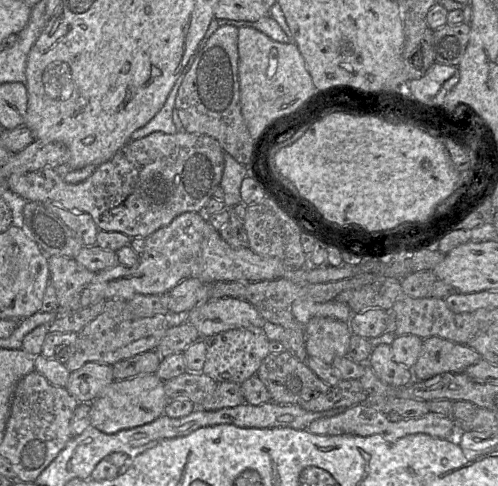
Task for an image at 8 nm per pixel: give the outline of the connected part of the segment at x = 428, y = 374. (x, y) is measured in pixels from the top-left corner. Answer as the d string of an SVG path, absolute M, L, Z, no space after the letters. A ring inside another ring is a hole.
M441 337L423 339L419 357L412 367L414 380L424 381L446 372L462 373L481 356L467 345Z

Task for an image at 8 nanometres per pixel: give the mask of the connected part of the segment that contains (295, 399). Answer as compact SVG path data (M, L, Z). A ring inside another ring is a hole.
M288 351L269 354L256 375L267 387L271 401L277 404L298 404L330 390L305 363Z

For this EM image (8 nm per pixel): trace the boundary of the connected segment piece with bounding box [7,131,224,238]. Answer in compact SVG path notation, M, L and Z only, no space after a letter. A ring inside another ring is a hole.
M156 131L128 141L110 160L99 165L92 175L80 183L67 183L53 167L44 167L24 174L12 174L7 179L7 188L27 201L51 202L73 212L87 213L101 231L120 232L130 238L146 238L169 225L182 213L203 213L205 204L221 182L223 170L224 150L214 138L187 132L166 134Z

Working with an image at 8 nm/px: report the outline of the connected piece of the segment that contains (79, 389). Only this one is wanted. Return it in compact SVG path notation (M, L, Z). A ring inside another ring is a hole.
M88 362L70 373L65 388L79 403L91 403L113 381L111 365Z

